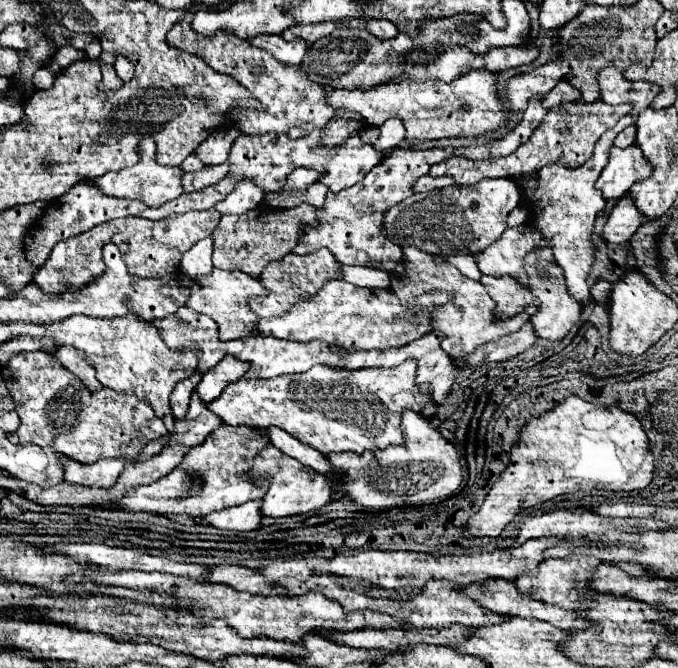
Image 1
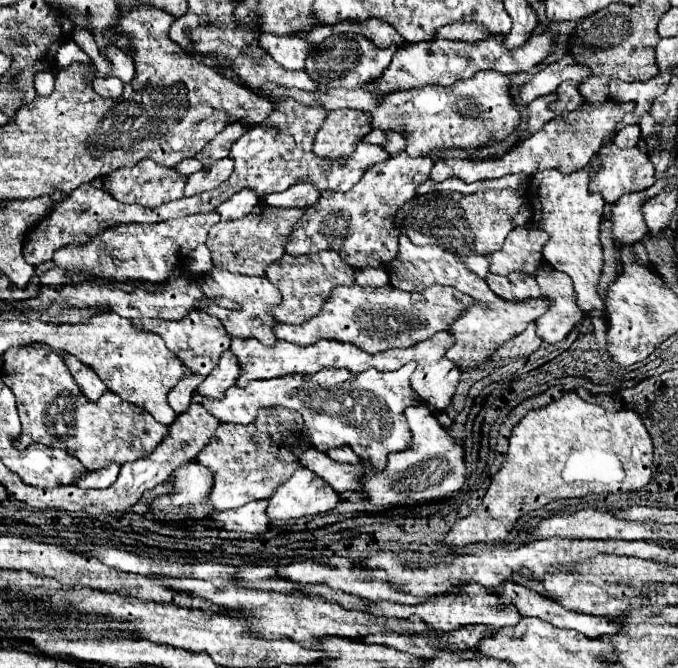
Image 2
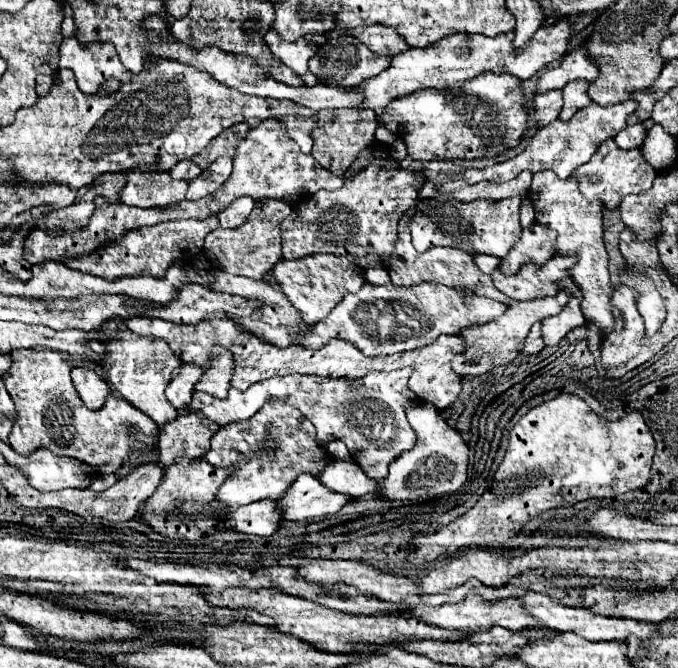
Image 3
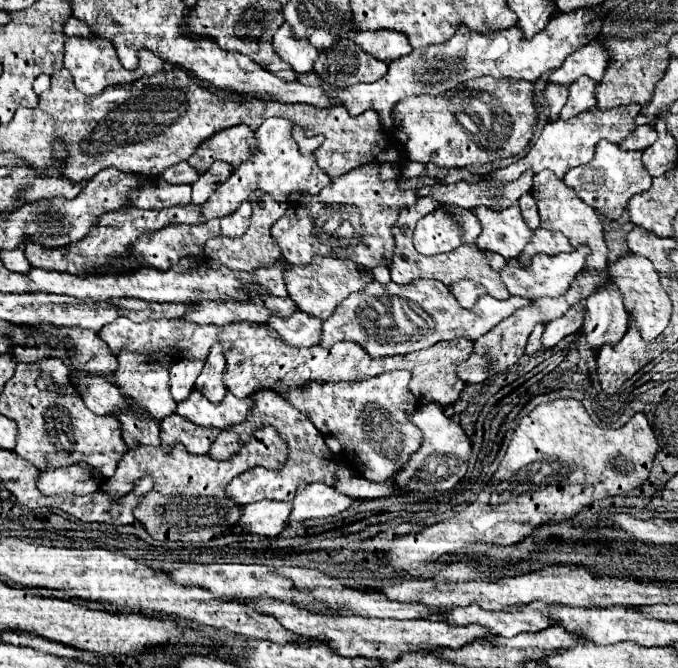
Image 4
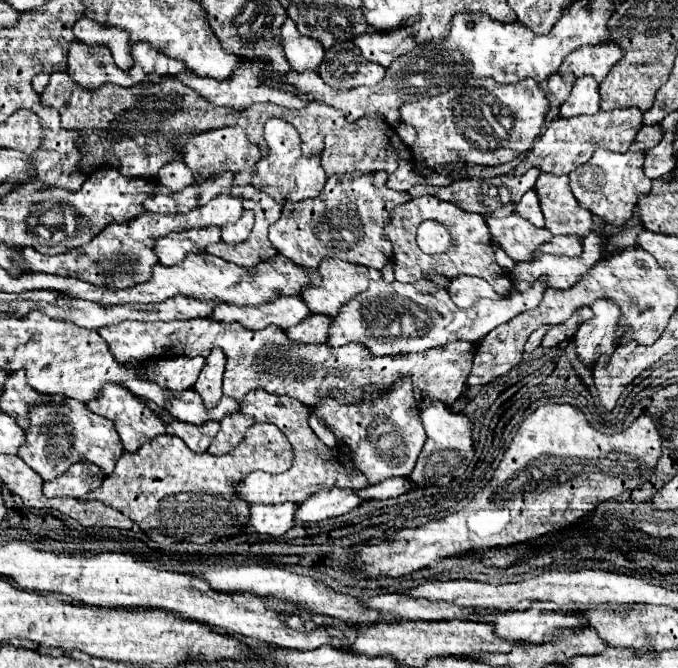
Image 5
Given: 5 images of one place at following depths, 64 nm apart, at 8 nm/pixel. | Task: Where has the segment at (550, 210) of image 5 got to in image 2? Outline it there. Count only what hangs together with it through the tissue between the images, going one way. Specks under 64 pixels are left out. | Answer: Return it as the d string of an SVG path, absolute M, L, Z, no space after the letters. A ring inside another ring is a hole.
M590 162L586 168L572 174L562 174L560 170L540 170L530 180L528 200L534 212L534 226L550 234L550 240L542 250L546 262L570 276L576 292L576 304L582 308L582 312L598 310L604 314L604 302L596 292L596 282L602 270L602 246L598 240L598 228L604 212L604 198L588 190L588 184L596 172L596 162Z

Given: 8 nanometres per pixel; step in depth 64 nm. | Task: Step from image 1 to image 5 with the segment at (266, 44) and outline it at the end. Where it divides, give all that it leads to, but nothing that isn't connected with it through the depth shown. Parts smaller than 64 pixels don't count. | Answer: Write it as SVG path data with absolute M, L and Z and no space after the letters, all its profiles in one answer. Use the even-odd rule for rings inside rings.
M286 20L282 24L282 34L280 34L280 46L286 54L286 60L296 72L306 72L306 70L316 70L324 58L322 46L308 38L302 36L296 30L296 24L292 20Z

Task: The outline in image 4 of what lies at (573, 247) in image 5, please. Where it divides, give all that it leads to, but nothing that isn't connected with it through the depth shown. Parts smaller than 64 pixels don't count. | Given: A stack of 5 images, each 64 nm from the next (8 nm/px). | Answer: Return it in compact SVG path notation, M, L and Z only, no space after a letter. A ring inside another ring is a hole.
M536 228L530 236L530 242L524 246L522 254L516 256L516 260L520 264L528 264L532 256L538 254L560 254L560 252L572 252L574 248L568 244L568 240L564 240L564 236L560 236L560 232L550 232L544 228Z

